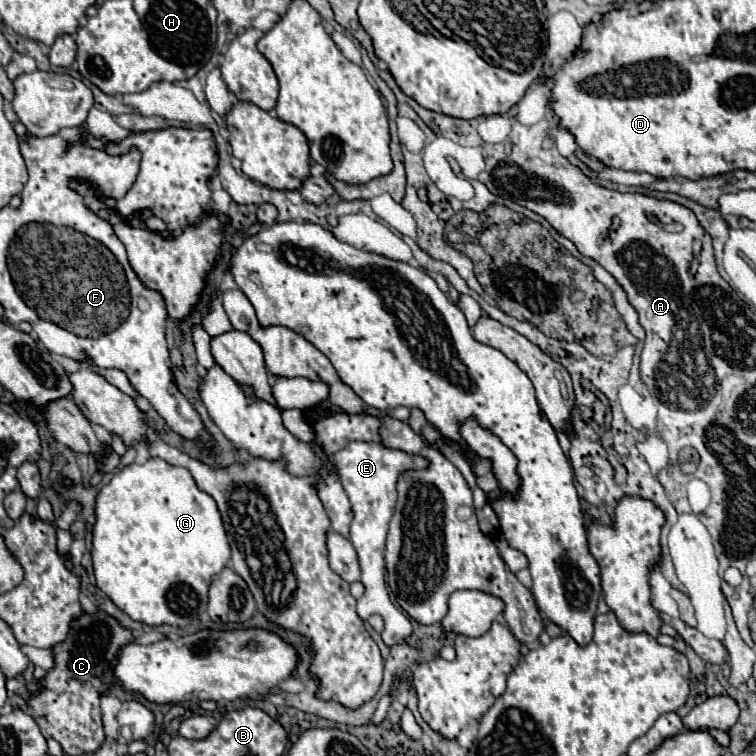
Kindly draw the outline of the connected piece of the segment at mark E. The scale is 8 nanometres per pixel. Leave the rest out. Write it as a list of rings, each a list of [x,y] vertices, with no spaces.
[[[351,441],[345,449],[337,451],[333,455],[335,465],[339,469],[341,485],[351,501],[353,507],[353,523],[351,523],[351,543],[359,555],[361,565],[361,583],[365,585],[365,595],[357,601],[357,615],[367,621],[369,615],[377,613],[385,621],[385,629],[381,633],[387,647],[393,647],[395,643],[405,643],[413,635],[413,625],[409,617],[397,609],[387,591],[385,583],[385,539],[391,515],[395,513],[395,501],[397,501],[397,479],[403,471],[417,471],[427,469],[429,463],[423,455],[411,455],[401,449],[383,447],[383,443],[371,443],[371,441]]]

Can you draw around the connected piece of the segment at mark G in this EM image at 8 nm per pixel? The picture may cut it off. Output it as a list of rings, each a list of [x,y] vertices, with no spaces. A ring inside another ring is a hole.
[[[153,457],[143,465],[127,465],[97,495],[97,523],[93,527],[93,569],[97,587],[131,619],[151,627],[191,627],[207,623],[207,591],[213,577],[227,567],[231,547],[223,529],[221,513],[211,495],[197,489],[185,467],[169,465]]]

